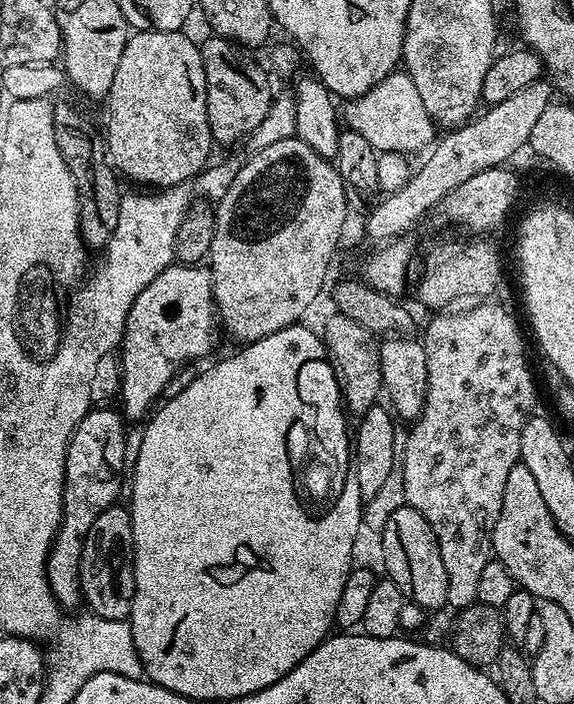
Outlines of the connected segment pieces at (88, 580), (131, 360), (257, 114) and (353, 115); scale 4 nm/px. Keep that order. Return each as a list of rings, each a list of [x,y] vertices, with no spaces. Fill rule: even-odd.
[[[113,506],[102,510],[98,518],[94,518],[94,526],[84,539],[82,558],[80,559],[80,594],[83,603],[88,604],[87,611],[94,616],[111,620],[128,620],[132,615],[134,602],[134,546],[132,545],[132,514],[127,507]]]
[[[199,263],[169,264],[138,298],[134,298],[124,323],[124,339],[118,349],[123,415],[129,421],[143,421],[169,391],[168,383],[175,378],[176,371],[191,360],[202,359],[215,346],[216,332],[218,336],[211,271]]]
[[[215,34],[209,35],[209,40],[205,44],[199,45],[202,54],[202,70],[206,70],[206,110],[208,111],[208,121],[212,131],[213,141],[217,145],[232,144],[235,140],[240,140],[243,136],[248,136],[252,131],[262,129],[262,118],[270,110],[274,99],[272,84],[268,81],[268,76],[252,60],[247,60],[245,53],[231,40]]]
[[[403,70],[392,72],[366,94],[349,99],[347,104],[348,109],[342,112],[343,119],[348,119],[347,127],[362,134],[362,138],[366,138],[366,142],[370,142],[377,153],[416,152],[419,148],[427,149],[433,143],[434,125],[430,114],[426,114],[426,106],[418,95],[418,86],[414,86]]]

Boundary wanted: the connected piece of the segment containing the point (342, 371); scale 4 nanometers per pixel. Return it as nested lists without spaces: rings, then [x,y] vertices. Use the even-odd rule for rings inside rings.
[[[332,314],[324,324],[322,339],[330,367],[336,372],[336,380],[340,384],[340,393],[344,396],[345,409],[352,414],[363,414],[366,410],[377,407],[379,400],[376,399],[379,396],[381,399],[384,387],[377,337],[370,330],[358,326],[358,322],[353,322],[351,318]]]

